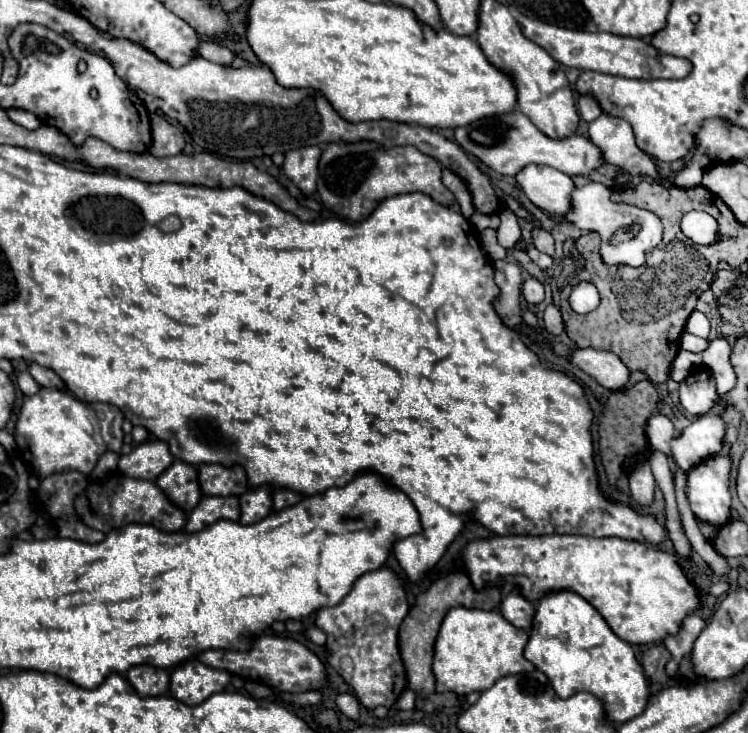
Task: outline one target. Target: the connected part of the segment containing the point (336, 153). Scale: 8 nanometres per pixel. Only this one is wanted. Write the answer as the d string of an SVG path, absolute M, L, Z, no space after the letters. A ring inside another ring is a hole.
M331 142L321 154L317 190L323 204L341 218L363 222L375 210L375 206L389 196L421 192L431 196L441 206L451 206L455 196L441 182L441 164L419 152L415 146L383 148L377 142Z

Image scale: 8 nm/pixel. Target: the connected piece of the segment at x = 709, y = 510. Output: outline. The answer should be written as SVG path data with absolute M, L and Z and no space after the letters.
M713 456L687 472L687 498L697 518L725 524L731 514L729 458Z

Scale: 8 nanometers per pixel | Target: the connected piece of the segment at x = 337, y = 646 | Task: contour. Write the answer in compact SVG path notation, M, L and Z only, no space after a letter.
M379 568L363 574L341 604L317 610L315 624L327 634L329 664L355 690L365 708L391 708L407 689L403 660L399 654L399 624L409 612L403 580L391 568Z

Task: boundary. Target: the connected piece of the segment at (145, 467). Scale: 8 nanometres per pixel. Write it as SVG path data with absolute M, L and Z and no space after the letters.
M147 440L139 444L131 454L123 454L119 460L119 470L129 478L157 480L163 470L167 470L173 462L167 442Z

